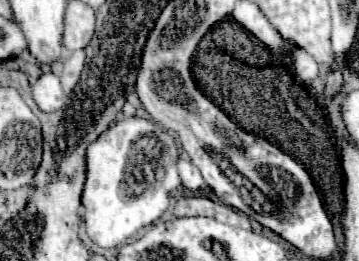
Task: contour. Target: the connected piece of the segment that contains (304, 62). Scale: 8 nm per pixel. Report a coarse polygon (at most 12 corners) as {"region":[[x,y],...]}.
{"region":[[294,50],[296,72],[310,84],[318,78],[320,66],[306,50]]}

